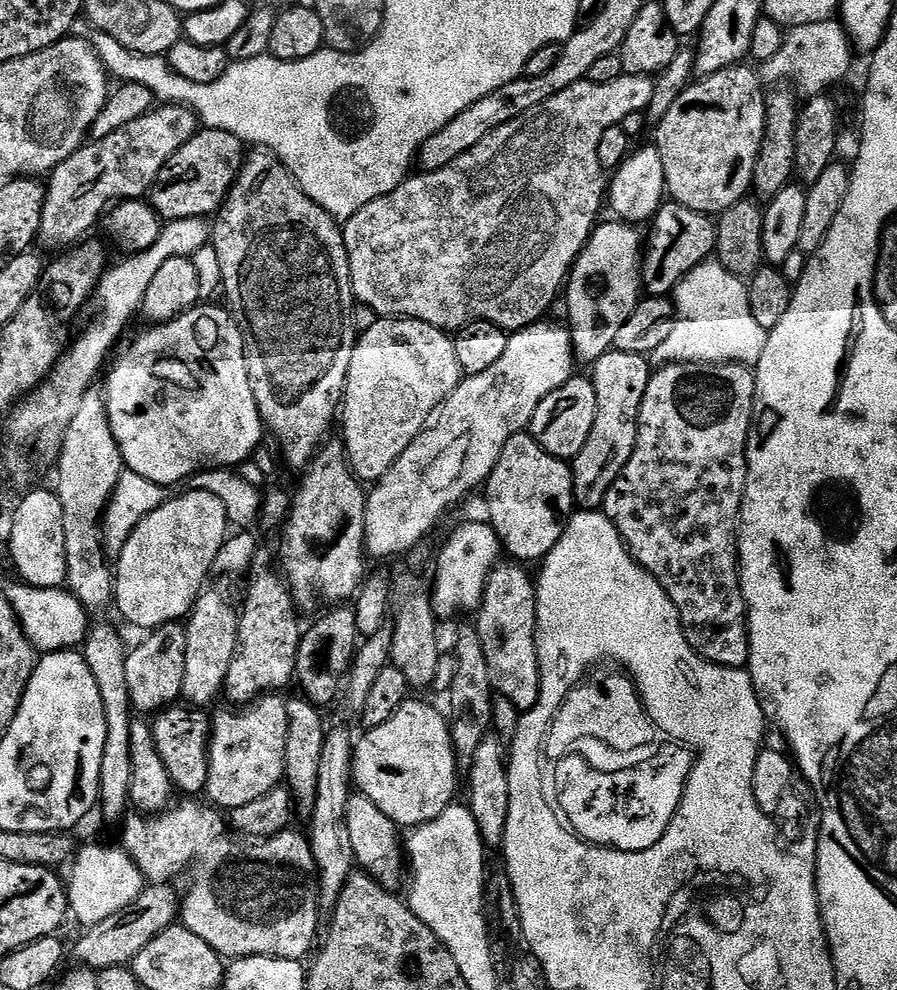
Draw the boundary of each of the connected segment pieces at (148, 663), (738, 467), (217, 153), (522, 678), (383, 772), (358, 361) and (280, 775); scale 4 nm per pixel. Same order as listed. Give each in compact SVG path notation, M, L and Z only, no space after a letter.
M175 622L151 629L145 636L148 637L137 648L132 646L127 649L125 664L129 702L137 713L159 714L181 699L186 669L187 630L183 623Z
M661 364L651 373L649 384L646 386L645 397L642 398L639 416L637 418L637 442L634 446L633 453L630 454L629 461L626 462L624 468L620 472L620 476L610 486L607 494L605 494L602 511L604 517L612 523L618 530L618 534L623 538L624 544L628 547L628 552L636 563L643 566L653 578L662 586L662 590L666 590L666 594L674 602L674 606L680 615L680 624L684 627L686 638L690 642L692 651L697 656L701 656L703 660L708 660L711 664L720 664L723 668L744 668L748 662L748 618L744 607L744 595L740 592L740 569L738 567L738 521L740 518L740 504L744 500L744 487L746 486L746 478L748 477L748 432L752 428L752 403L756 397L756 378L753 369L746 364Z
M204 128L191 136L185 144L177 150L162 166L158 178L150 189L150 204L152 208L165 221L194 218L195 216L208 218L220 211L220 206L228 196L228 191L234 186L234 182L240 173L240 167L244 165L246 145L234 134L217 128Z
M516 562L497 563L488 574L480 607L475 609L474 627L482 642L482 654L486 654L486 667L490 669L490 682L497 697L505 696L514 707L527 710L540 701L540 667L536 649L536 585L528 577L527 567Z
M409 698L404 701L396 713L393 714L386 722L382 722L382 726L377 728L367 729L363 733L365 736L355 741L352 749L352 778L357 788L359 795L370 798L370 802L374 802L374 806L378 806L378 810L382 810L382 814L386 814L386 818L390 818L401 829L411 830L418 824L425 824L426 822L438 818L438 814L442 814L442 810L446 810L457 799L456 796L456 772L458 773L458 761L456 759L456 751L452 745L450 738L450 730L448 729L448 722L443 711L440 712L436 708L431 708L428 704L423 704L420 700Z
M380 318L369 329L361 331L356 345L352 347L352 357L350 358L350 366L348 367L348 381L344 383L344 395L342 397L342 416L344 412L344 436L342 435L342 443L345 452L348 454L348 464L352 468L352 475L361 482L381 480L386 474L386 470L390 470L390 466L394 466L394 462L398 462L400 455L408 449L410 442L414 442L416 435L424 431L426 425L433 419L434 413L439 409L440 405L459 386L461 379L462 371L458 358L455 357L453 337L445 329L435 328L421 320Z
M265 694L252 701L251 704L245 704L239 710L230 710L234 712L220 712L217 716L211 717L212 722L212 739L208 742L208 761L210 762L210 774L208 775L208 787L206 796L213 800L215 807L220 810L231 810L241 808L250 802L254 802L258 798L262 798L262 794L269 792L271 788L277 787L285 779L284 759L286 758L286 706L288 700L280 697L280 694Z

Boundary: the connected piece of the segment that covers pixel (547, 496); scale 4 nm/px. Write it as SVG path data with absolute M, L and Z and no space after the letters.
M529 434L511 436L486 481L488 488L488 516L487 523L492 525L496 536L500 539L503 551L508 552L513 561L528 562L524 560L543 561L544 557L558 546L564 533L564 526L568 517L574 511L572 495L572 469L567 459L551 456Z

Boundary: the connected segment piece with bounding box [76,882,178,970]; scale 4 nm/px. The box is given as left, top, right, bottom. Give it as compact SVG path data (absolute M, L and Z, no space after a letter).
M152 882L143 892L118 914L83 929L84 937L76 944L76 956L81 965L93 970L102 968L119 968L131 965L135 956L144 946L148 946L156 935L162 934L178 920L178 892L168 882Z

